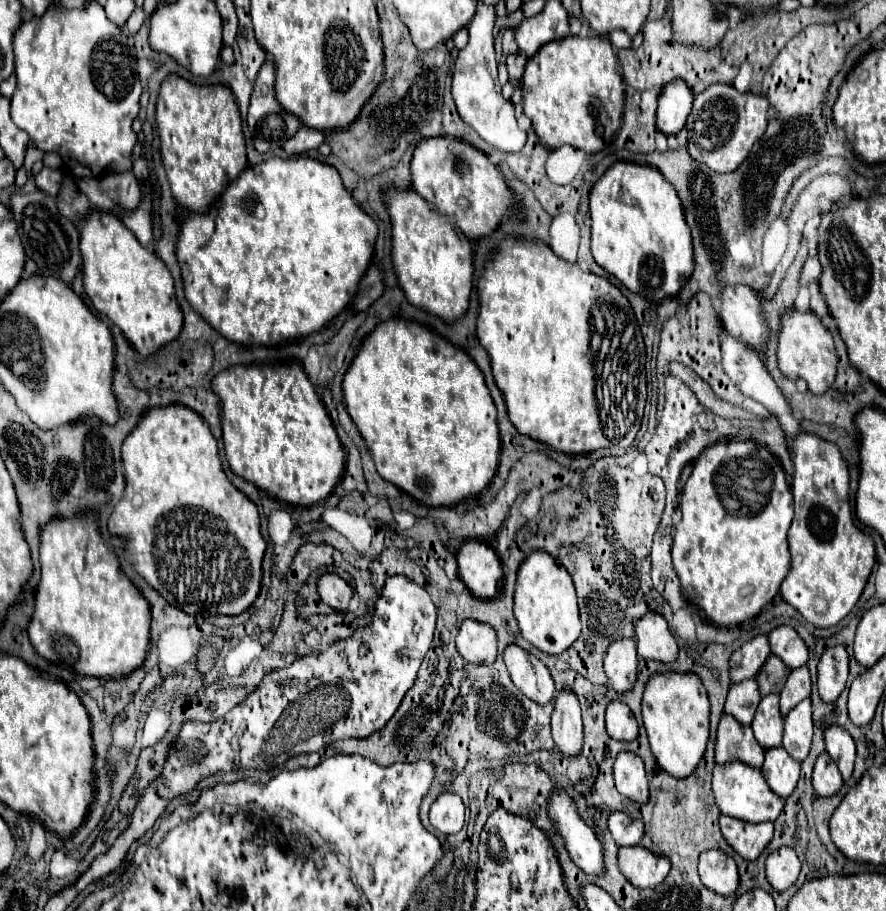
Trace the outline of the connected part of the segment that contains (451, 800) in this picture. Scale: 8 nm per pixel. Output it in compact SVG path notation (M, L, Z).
M441 794L429 812L431 826L443 834L457 834L465 822L465 806L457 794Z

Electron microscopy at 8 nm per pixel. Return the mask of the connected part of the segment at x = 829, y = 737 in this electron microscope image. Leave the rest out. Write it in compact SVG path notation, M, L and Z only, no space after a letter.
M827 726L823 732L823 740L825 740L825 750L831 756L831 760L837 764L843 780L849 780L855 762L853 738L841 726Z

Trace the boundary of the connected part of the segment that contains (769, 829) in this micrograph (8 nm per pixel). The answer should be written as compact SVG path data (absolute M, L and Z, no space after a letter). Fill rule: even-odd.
M731 816L719 818L719 828L727 844L745 860L757 860L773 838L773 824L751 824Z

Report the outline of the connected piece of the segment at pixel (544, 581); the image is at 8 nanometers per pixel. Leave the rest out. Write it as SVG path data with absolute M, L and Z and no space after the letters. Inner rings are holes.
M533 550L517 570L515 618L523 638L545 654L565 652L581 634L577 596L569 572L547 552Z

